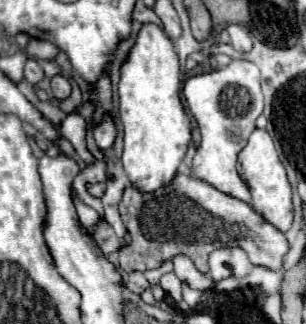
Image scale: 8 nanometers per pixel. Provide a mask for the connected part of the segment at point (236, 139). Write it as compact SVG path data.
M232 61L224 69L186 79L184 97L188 109L194 113L202 141L194 155L194 173L198 179L210 183L218 191L240 201L250 201L250 191L236 171L238 151L246 145L248 135L256 129L256 117L262 113L264 99L260 89L260 71L250 61Z

